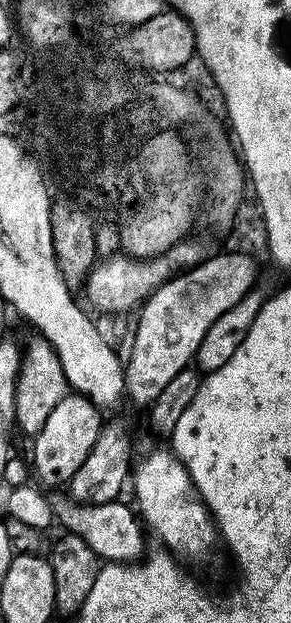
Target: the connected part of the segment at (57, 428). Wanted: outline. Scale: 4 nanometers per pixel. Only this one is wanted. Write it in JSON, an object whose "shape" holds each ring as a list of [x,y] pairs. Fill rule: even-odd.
{"shape":[[[67,393],[60,401],[60,405],[52,409],[48,421],[44,421],[44,429],[32,439],[34,467],[44,482],[69,484],[76,469],[84,465],[84,457],[88,457],[92,445],[96,445],[98,433],[104,426],[104,420],[98,413],[99,408],[85,395],[79,393]]]}

